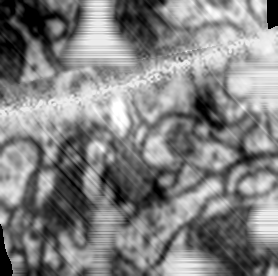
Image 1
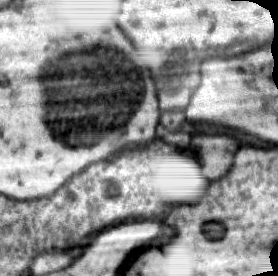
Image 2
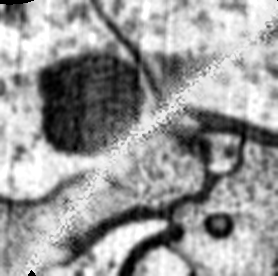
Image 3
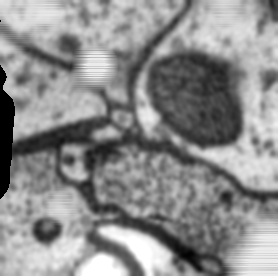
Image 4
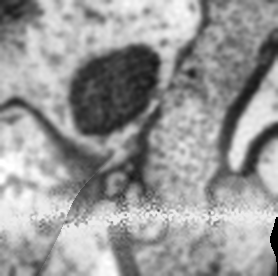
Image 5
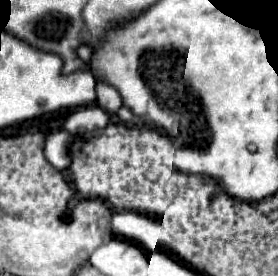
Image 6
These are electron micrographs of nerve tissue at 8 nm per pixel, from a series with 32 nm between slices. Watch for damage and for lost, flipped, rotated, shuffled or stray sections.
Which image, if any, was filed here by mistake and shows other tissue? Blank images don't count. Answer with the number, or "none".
1

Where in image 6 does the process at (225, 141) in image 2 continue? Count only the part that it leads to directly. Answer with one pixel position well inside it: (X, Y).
(57, 144)

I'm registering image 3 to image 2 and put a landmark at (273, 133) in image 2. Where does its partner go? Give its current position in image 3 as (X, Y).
(277, 127)

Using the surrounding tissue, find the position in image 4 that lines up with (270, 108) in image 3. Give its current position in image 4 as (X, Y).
(28, 116)

